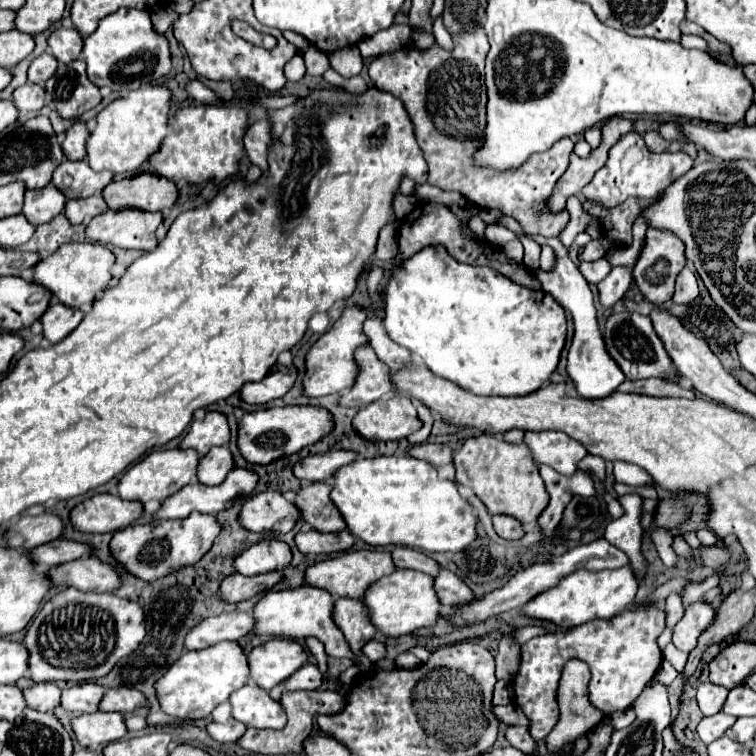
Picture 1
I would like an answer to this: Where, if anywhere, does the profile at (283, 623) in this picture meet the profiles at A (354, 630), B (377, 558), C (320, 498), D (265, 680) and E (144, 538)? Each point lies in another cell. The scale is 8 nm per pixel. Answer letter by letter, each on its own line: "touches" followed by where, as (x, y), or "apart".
A: touches (341, 631)
B: touches (320, 588)
C: apart
D: touches (286, 638)
E: apart

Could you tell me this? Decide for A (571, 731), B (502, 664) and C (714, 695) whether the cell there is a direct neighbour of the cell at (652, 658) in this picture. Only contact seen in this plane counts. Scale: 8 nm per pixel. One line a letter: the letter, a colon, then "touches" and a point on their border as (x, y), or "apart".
A: touches (588, 692)
B: touches (518, 666)
C: apart

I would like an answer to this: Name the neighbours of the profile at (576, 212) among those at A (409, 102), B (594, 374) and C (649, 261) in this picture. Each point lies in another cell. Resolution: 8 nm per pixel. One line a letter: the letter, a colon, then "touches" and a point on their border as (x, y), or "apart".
A: touches (566, 222)
B: touches (561, 242)
C: apart

